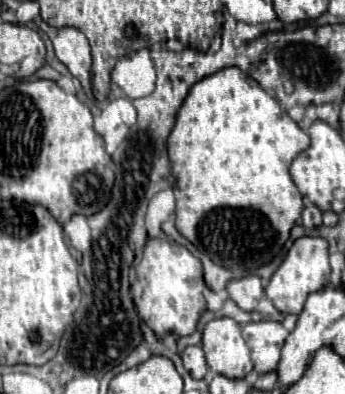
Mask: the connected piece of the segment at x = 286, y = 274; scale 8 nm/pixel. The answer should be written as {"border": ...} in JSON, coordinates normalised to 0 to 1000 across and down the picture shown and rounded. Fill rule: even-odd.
{"border":[[[872,602],[849,617],[838,632],[826,662],[809,673],[809,683],[791,693],[780,723],[768,728],[768,749],[786,759],[786,769],[814,789],[814,794],[855,794],[867,799],[884,759],[896,744],[936,734],[954,718],[954,642],[948,642],[948,612],[930,602]]]}

